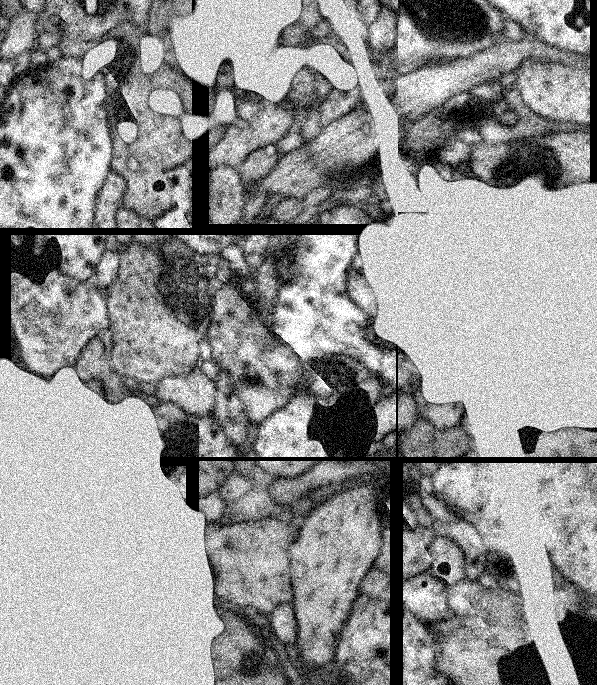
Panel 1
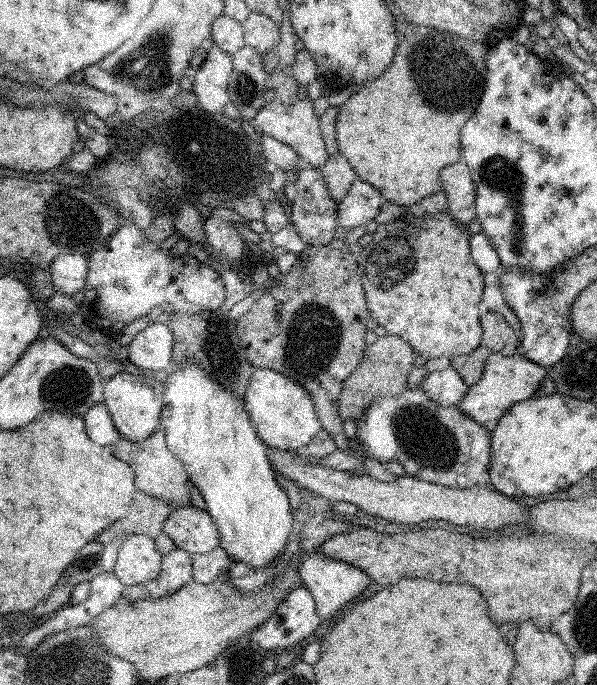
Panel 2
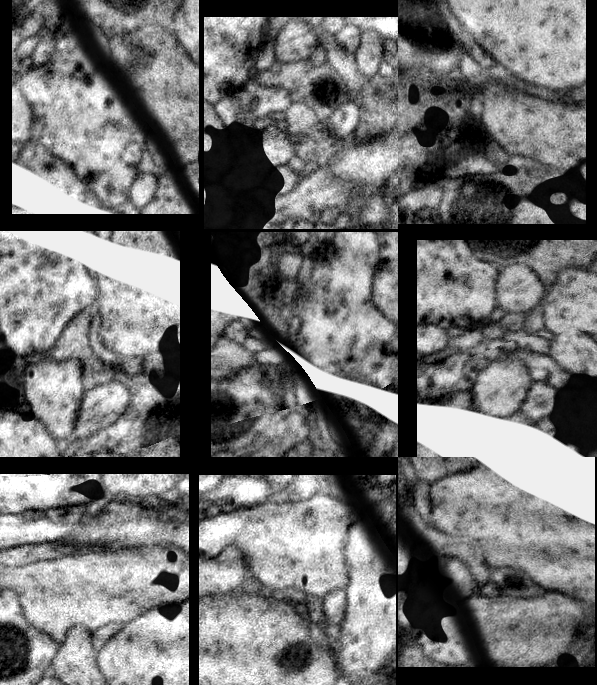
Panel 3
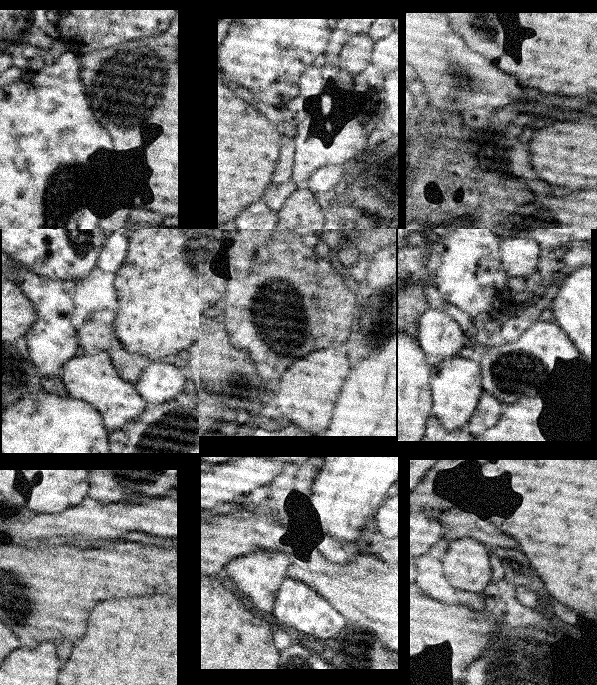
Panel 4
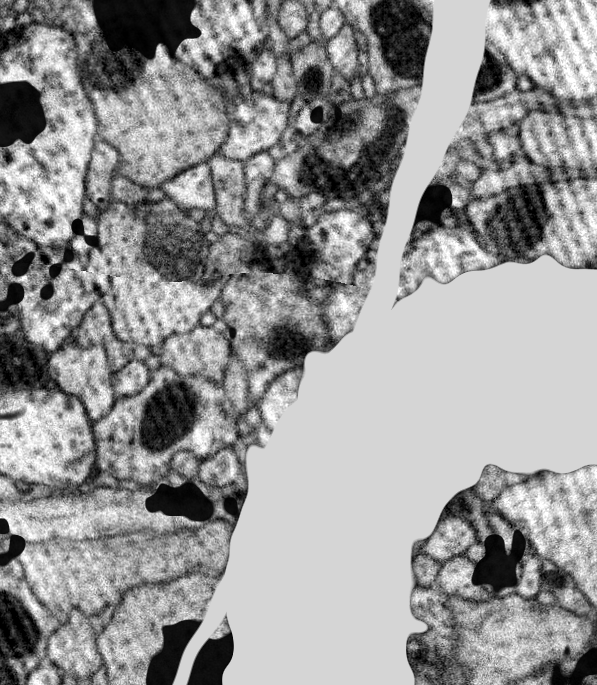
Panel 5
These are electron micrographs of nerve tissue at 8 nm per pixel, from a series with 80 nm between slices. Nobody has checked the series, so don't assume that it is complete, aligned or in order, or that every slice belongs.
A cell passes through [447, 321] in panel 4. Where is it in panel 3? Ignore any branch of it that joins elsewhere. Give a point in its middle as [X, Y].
[427, 338]

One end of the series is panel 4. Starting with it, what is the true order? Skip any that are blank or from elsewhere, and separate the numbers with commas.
4, 2, 5, 1, 3

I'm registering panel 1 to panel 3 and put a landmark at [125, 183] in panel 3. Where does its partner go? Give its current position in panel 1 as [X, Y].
[92, 255]

